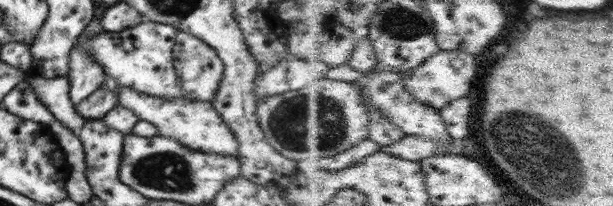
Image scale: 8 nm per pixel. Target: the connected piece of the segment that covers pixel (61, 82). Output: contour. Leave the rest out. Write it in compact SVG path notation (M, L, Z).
M28 75L27 83L35 89L37 97L56 120L67 126L77 136L87 121L76 112L69 94L69 77L41 78Z

